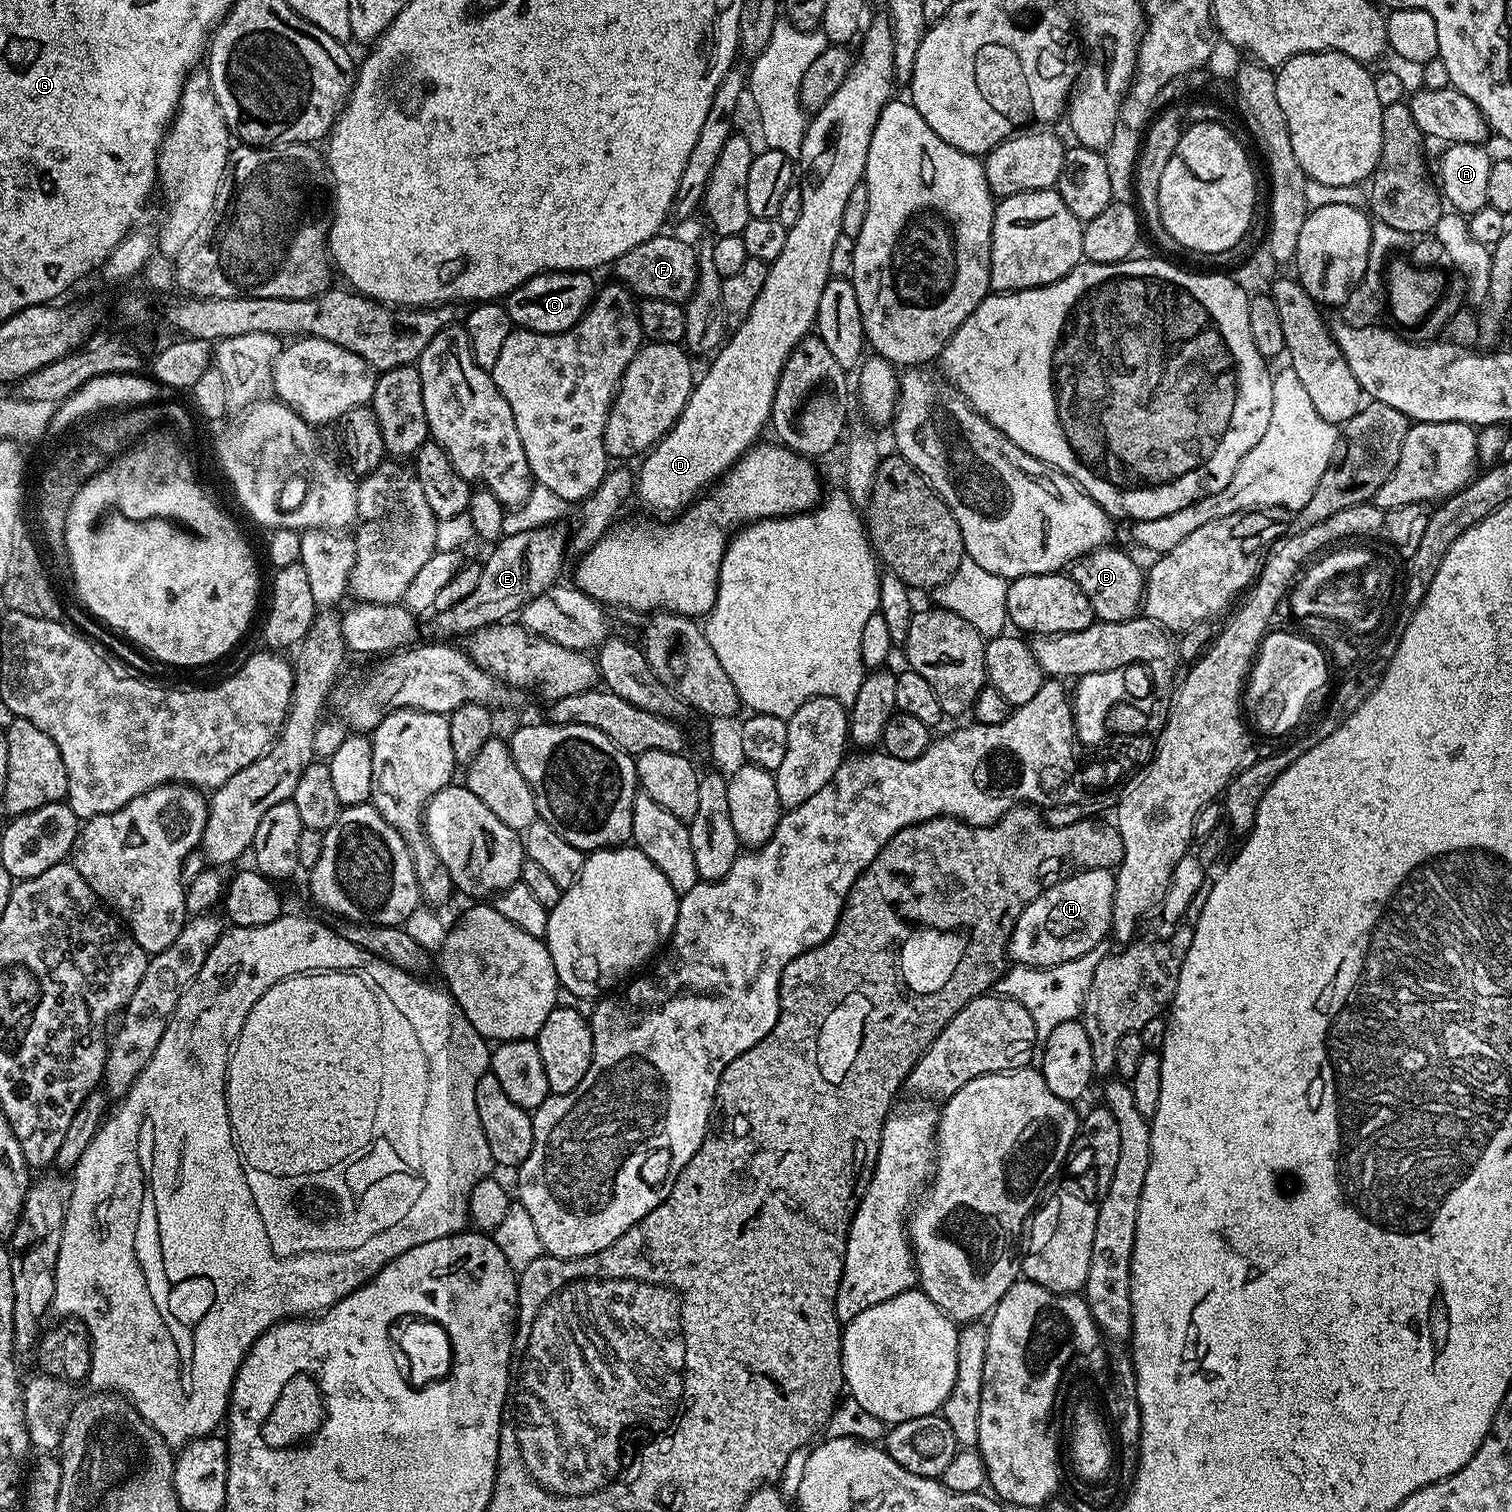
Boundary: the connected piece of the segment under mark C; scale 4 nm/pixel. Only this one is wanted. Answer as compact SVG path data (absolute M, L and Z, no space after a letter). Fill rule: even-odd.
M587 271L542 272L530 277L506 297L506 307L513 325L529 332L565 332L583 318L592 307L594 287Z

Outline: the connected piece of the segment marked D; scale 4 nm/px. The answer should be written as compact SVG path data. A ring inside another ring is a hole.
M887 19L876 20L871 24L872 21L863 29L859 41L860 56L858 52L852 69L848 71L846 82L842 82L838 94L834 94L826 106L818 109L807 125L798 159L799 167L800 164L804 167L804 177L799 177L798 180L802 190L802 214L798 214L798 222L794 222L794 226L787 228L786 246L782 246L782 254L778 254L778 258L769 263L766 286L762 286L758 302L750 306L750 314L735 325L734 331L725 339L719 351L711 357L712 365L709 366L708 373L701 380L699 377L695 381L690 398L676 423L639 461L640 472L638 468L634 492L637 497L640 495L641 502L650 511L658 515L655 517L672 518L683 512L761 439L760 431L766 428L772 418L774 396L778 390L778 380L786 366L786 358L790 358L800 339L813 331L818 302L822 302L822 290L826 290L832 276L830 254L834 251L834 242L838 242L842 234L842 213L846 210L850 190L854 190L854 186L861 184L864 179L866 154L870 154L870 138L874 134L874 126L878 126L882 110L894 96L894 29Z

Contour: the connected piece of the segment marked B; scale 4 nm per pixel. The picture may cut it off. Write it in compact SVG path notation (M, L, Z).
M1117 546L1095 548L1094 551L1072 561L1070 575L1073 582L1090 598L1093 617L1097 621L1126 622L1141 615L1144 603L1145 569L1132 556Z

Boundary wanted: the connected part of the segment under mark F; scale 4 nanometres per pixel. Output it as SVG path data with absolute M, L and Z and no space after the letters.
M657 234L634 246L614 261L615 279L627 286L637 297L654 300L687 301L696 288L697 249L676 236Z

